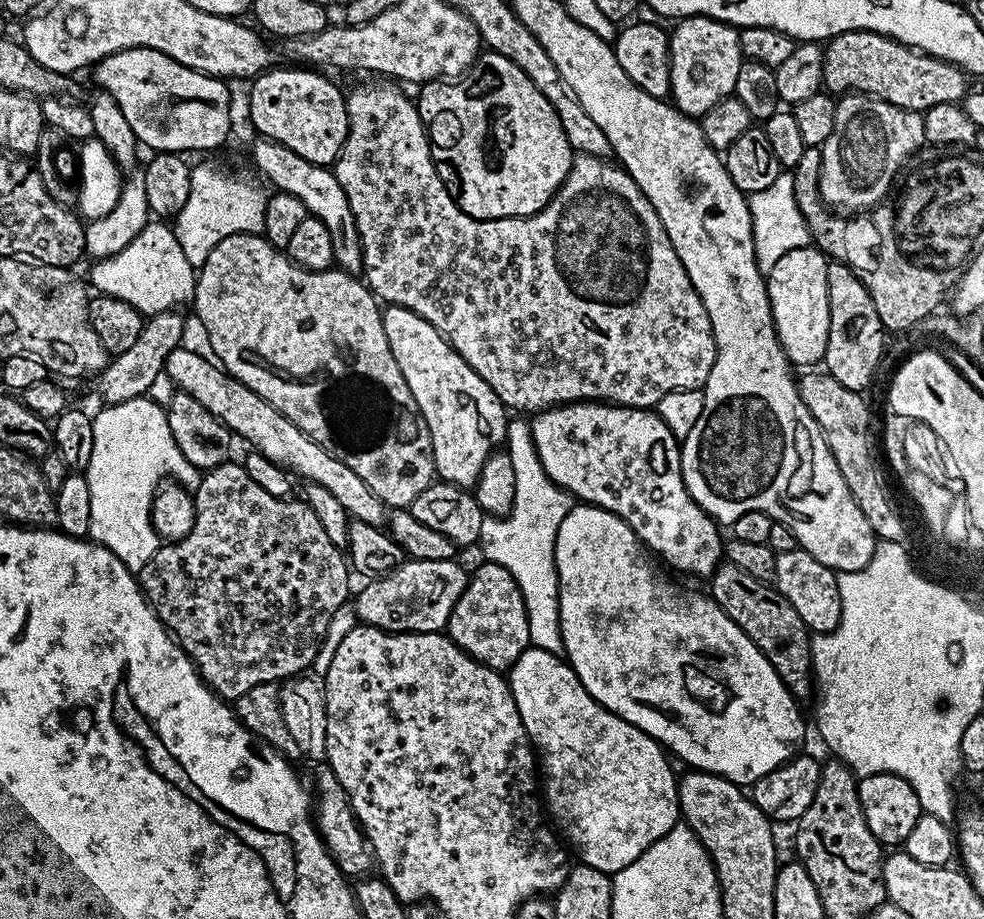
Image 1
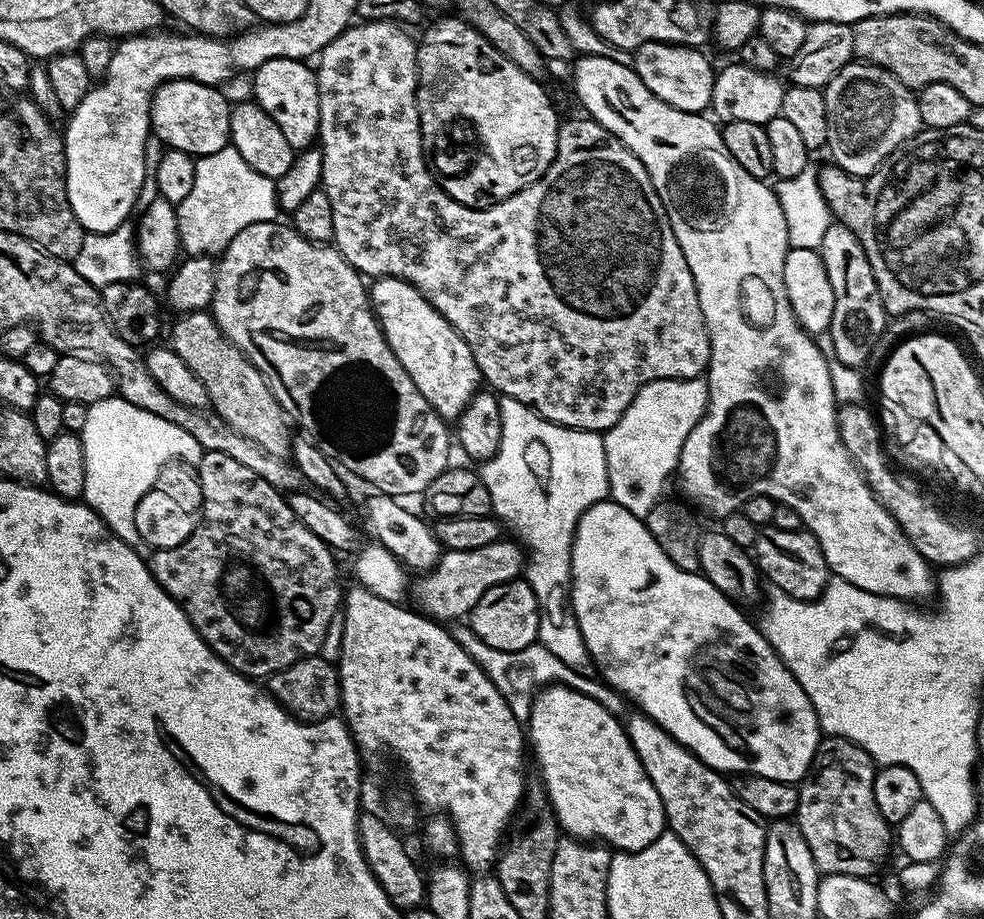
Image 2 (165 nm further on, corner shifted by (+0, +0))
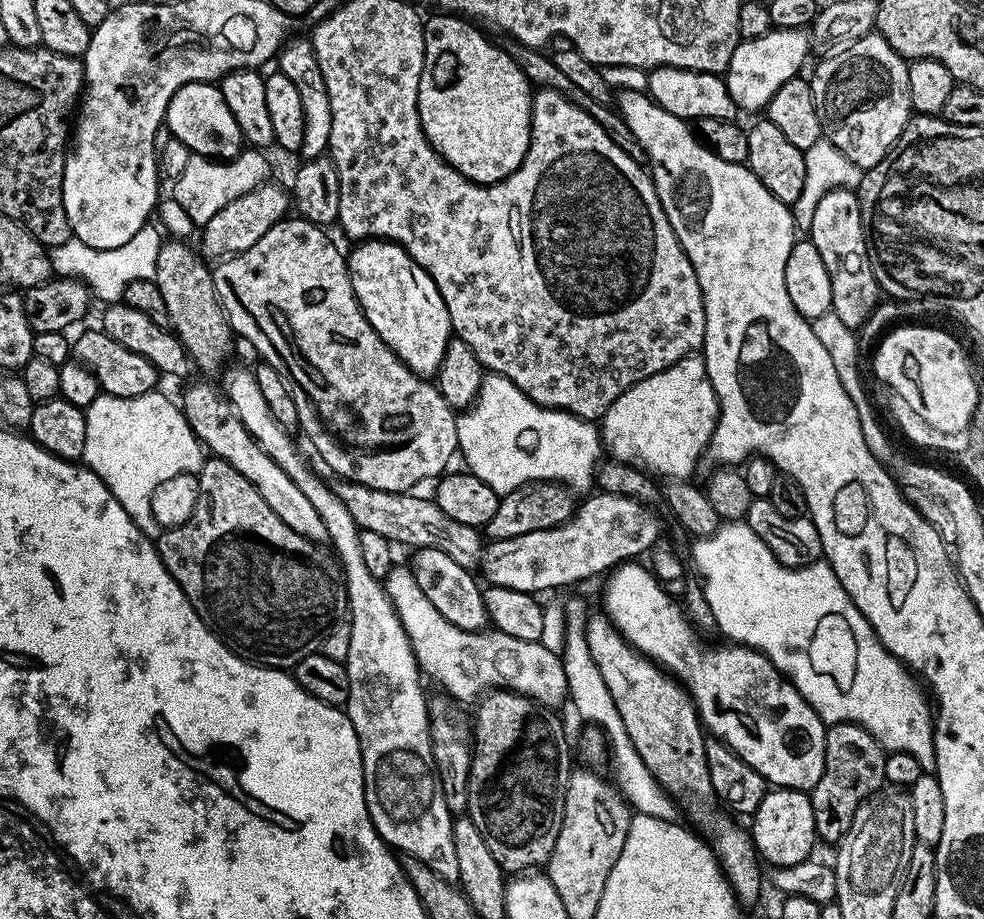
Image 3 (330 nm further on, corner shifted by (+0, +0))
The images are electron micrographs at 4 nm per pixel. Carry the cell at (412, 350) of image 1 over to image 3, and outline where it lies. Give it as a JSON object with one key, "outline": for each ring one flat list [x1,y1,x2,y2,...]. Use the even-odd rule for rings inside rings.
{"outline":[[369,238,353,248,356,249,346,256,348,277,364,317,378,338,415,376,435,377,442,366,442,354,446,354,446,346,454,336,438,286,401,244]]}

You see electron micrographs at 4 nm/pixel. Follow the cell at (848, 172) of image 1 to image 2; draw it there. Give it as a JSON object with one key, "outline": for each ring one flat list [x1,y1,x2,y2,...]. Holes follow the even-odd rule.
{"outline":[[853,62,847,64,832,81,823,88,826,98,826,122,828,123,827,151,832,151,831,163,850,176,865,177,880,165,891,152,897,151,905,140,911,140,921,131,920,111,913,89,902,86,894,74,882,66]]}

